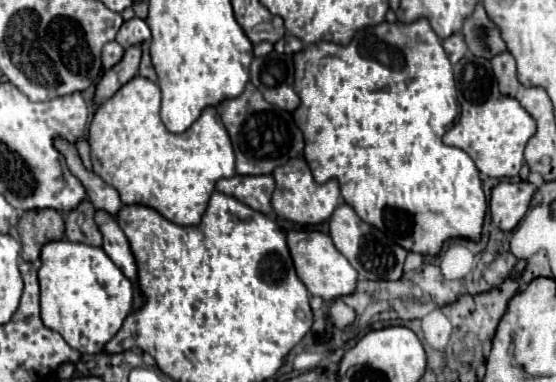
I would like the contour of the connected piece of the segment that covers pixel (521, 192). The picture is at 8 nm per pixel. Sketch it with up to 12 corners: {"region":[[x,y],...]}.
{"region":[[500,181],[490,199],[492,223],[512,231],[538,187]]}

